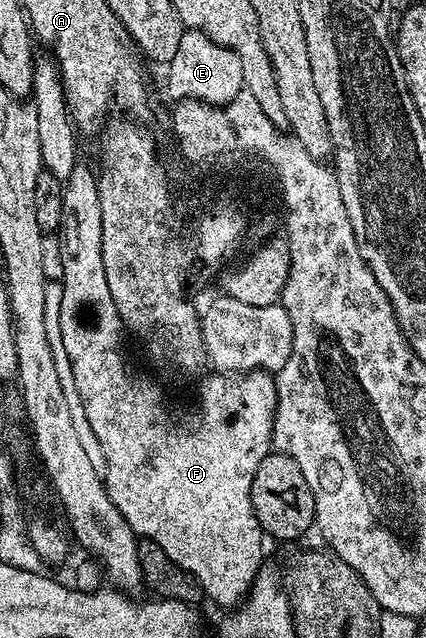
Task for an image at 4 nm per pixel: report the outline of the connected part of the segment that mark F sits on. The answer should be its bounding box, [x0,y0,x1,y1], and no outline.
[55,162,277,610]

